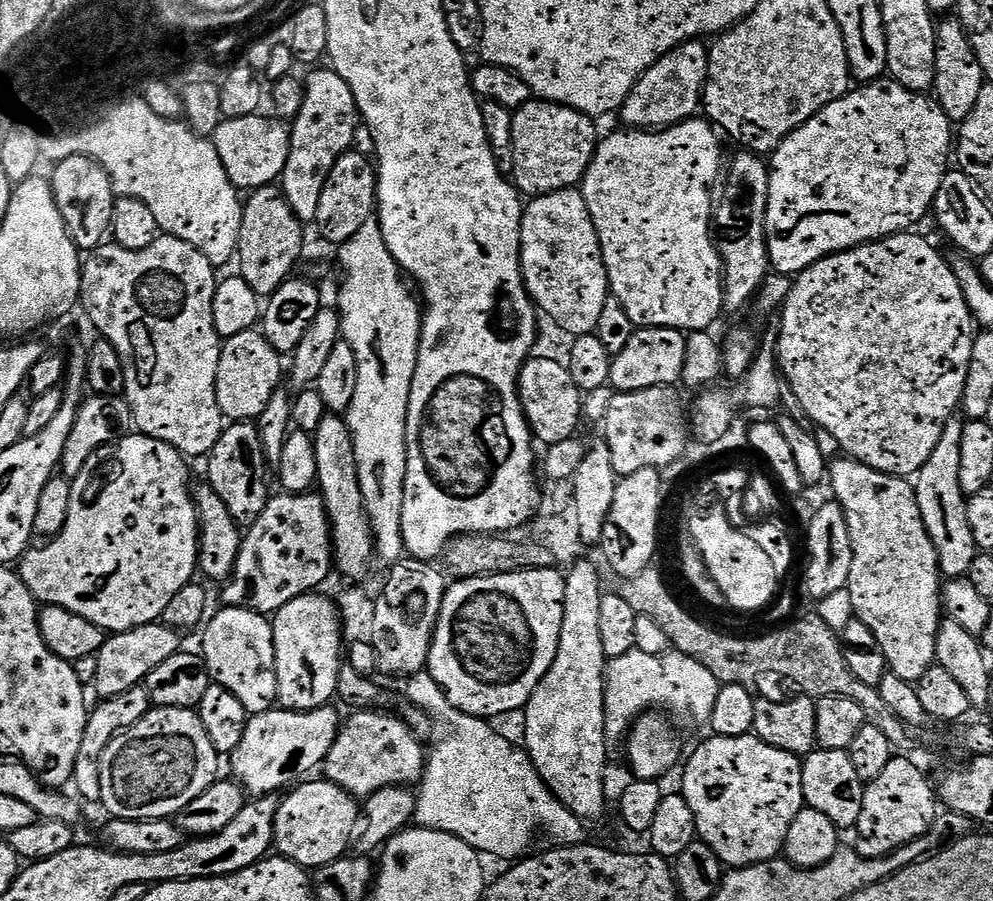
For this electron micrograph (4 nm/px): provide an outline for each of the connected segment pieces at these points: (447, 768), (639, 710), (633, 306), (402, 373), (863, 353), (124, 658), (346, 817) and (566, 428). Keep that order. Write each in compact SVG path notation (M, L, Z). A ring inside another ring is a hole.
M423 670L412 674L407 677L405 684L408 685L405 686L404 692L402 691L403 699L421 708L431 718L435 735L437 737L440 735L440 741L427 753L424 774L418 781L418 791L415 793L416 815L414 820L419 827L438 832L449 832L462 838L471 848L475 848L485 857L497 856L500 860L508 860L507 862L519 861L529 851L527 848L535 842L540 828L548 832L549 838L557 845L585 843L585 821L577 818L547 788L523 747L515 748L506 737L499 736L488 725L491 723L487 719L468 716L454 707L428 671Z
M633 650L611 657L604 670L605 737L612 742L623 741L637 718L649 710L663 710L673 717L685 716L696 724L707 725L721 687L720 681L702 666L702 662L675 650L669 650L664 656Z
M704 118L684 120L681 124L659 130L623 131L612 132L605 140L603 137L597 143L596 152L582 181L586 206L590 210L590 218L594 222L594 230L598 234L598 242L604 255L611 295L616 296L622 306L626 306L626 314L630 314L630 322L636 328L678 328L685 334L711 329L711 324L719 318L720 312L725 311L724 262L720 259L720 249L714 239L714 192L712 196L712 187L718 184L726 164L726 156L724 160L724 152L720 149L721 133Z
M371 218L366 221L352 238L339 245L339 260L340 268L345 272L344 281L340 284L340 304L338 303L340 331L350 350L354 350L354 358L358 358L358 386L354 386L354 402L350 402L346 419L354 438L358 482L364 499L364 510L368 515L368 525L372 528L374 556L379 563L381 560L385 566L393 566L405 555L402 498L406 482L406 410L410 406L410 386L414 382L414 370L418 366L422 304L414 295L413 289L404 285L405 277L396 264L394 254L390 254L386 246L379 219Z
M915 231L898 232L894 236L886 236L882 240L873 240L870 244L859 244L857 248L847 248L844 252L835 252L832 256L824 256L816 264L812 264L806 271L799 273L792 281L792 289L786 298L780 320L780 336L778 335L778 355L780 357L780 367L782 375L786 381L787 387L796 395L796 400L800 403L800 408L813 420L819 431L834 434L834 438L838 438L840 443L840 451L845 457L857 460L860 464L870 466L874 470L878 470L882 474L890 474L891 476L902 476L905 478L915 477L920 467L930 458L930 454L934 454L934 446L938 446L938 440L942 438L942 430L946 426L946 422L950 417L957 415L960 408L960 399L964 393L966 386L966 374L970 370L970 354L974 350L974 342L976 341L976 332L974 331L974 321L972 312L966 306L966 298L962 294L962 286L958 286L958 278L954 278L954 270L951 263L940 257L940 252L928 240L923 240L920 236L915 236Z
M163 622L111 633L95 655L98 670L94 691L96 690L97 697L100 700L109 700L118 694L126 694L126 690L141 687L147 681L148 675L158 666L162 666L162 662L166 662L166 658L181 651L180 636L177 629L169 628Z
M327 778L319 779L297 783L287 793L289 796L280 800L278 814L274 818L272 842L275 851L305 870L315 870L341 859L357 835L362 815L357 797Z
M533 355L522 366L518 381L520 405L528 426L537 441L544 446L551 446L558 442L566 442L577 435L580 419L584 416L585 393L578 386L574 386L574 378L570 378L567 363L551 360L548 356Z

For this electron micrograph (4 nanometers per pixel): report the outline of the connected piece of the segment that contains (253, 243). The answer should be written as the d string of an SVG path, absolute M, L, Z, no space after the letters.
M269 186L257 188L251 193L252 197L244 200L242 214L242 230L238 238L235 259L240 260L238 274L261 298L273 296L278 289L293 275L296 264L301 263L302 234L305 225L290 208L279 187Z

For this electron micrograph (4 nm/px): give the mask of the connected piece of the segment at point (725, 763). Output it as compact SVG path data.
M755 734L717 736L700 744L683 765L682 794L694 810L696 835L729 869L745 868L781 855L790 822L805 807L802 760L762 742Z

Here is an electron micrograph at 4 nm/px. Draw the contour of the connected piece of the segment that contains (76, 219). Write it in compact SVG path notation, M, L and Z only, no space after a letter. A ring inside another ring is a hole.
M72 155L59 161L55 168L50 183L68 232L81 251L95 251L109 235L112 227L116 195L109 176L100 164L82 155Z

